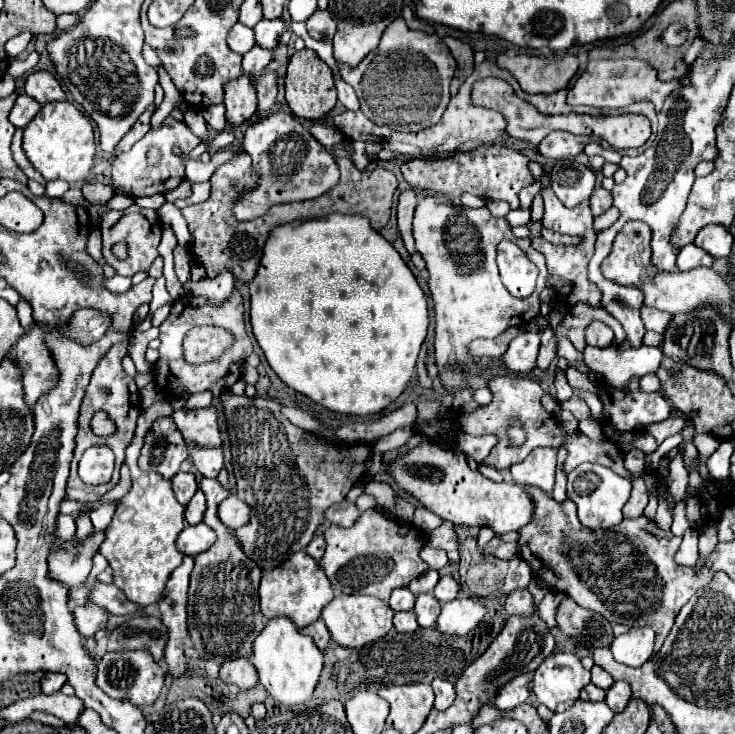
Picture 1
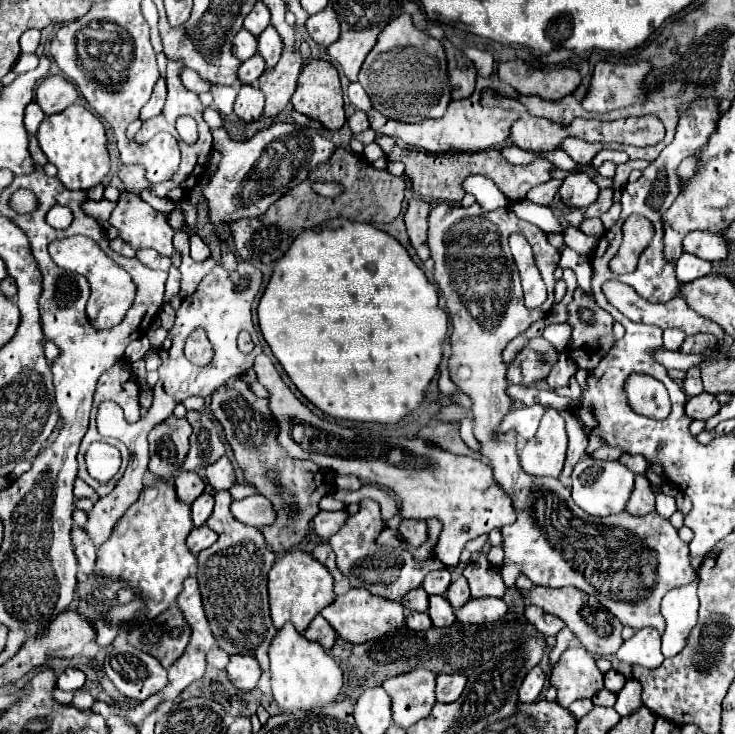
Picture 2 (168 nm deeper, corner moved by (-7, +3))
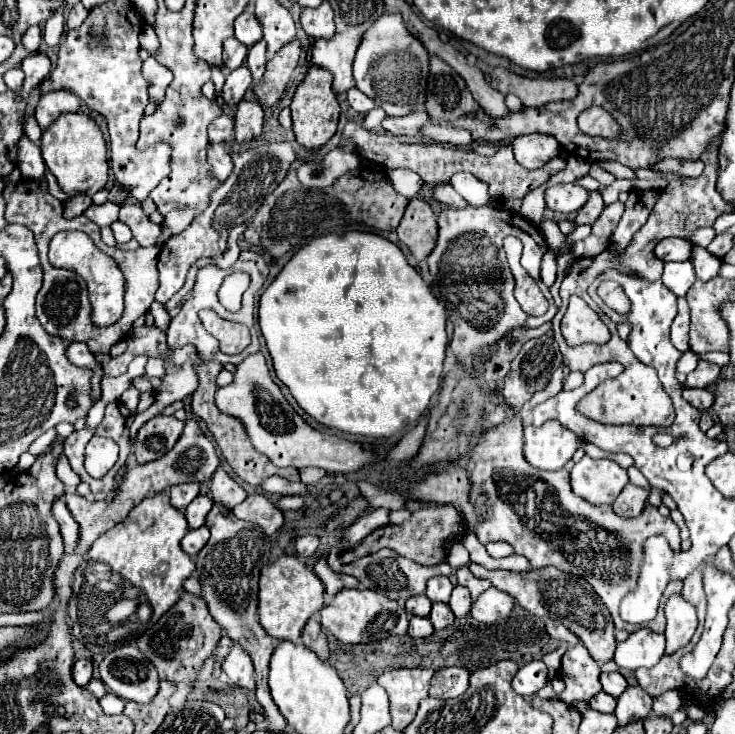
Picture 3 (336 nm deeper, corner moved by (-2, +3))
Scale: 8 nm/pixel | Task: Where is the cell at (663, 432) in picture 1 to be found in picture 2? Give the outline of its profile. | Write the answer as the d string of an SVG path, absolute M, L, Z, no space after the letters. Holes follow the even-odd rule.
M701 393L697 397L691 397L685 405L685 415L689 419L699 419L699 421L707 421L717 411L719 411L719 403L715 401L715 395L709 395L709 393Z

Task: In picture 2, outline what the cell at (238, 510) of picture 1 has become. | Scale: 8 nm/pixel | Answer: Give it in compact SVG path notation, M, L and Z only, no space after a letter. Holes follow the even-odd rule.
M249 495L241 501L233 501L231 513L235 519L239 519L241 523L247 523L251 527L269 525L271 521L275 521L275 511L271 509L271 501L267 501L261 495Z

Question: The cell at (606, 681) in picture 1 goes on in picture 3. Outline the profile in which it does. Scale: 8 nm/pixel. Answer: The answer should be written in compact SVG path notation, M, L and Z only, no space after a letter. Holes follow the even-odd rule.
M614 671L614 673L602 673L600 675L600 683L602 683L602 689L608 695L612 695L612 697L620 697L624 693L624 689L628 687L626 679L618 671Z

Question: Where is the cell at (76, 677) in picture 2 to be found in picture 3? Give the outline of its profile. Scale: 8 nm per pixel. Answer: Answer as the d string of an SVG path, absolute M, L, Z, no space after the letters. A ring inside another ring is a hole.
M78 659L74 663L74 681L78 685L88 685L92 679L92 661L90 659Z

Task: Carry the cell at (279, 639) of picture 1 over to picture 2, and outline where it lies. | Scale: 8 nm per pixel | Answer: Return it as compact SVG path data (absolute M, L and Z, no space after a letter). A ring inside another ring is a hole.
M291 623L277 631L275 639L269 647L269 671L271 671L271 689L277 705L285 711L291 709L311 709L323 707L335 701L343 687L343 673L335 659L327 655L327 651L315 643L305 639L301 633L295 631Z

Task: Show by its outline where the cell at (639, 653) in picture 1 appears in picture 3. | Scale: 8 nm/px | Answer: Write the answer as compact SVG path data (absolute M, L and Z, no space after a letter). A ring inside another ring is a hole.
M638 629L626 641L618 643L614 661L622 669L636 671L640 667L654 667L666 649L664 633L654 633L650 629Z

